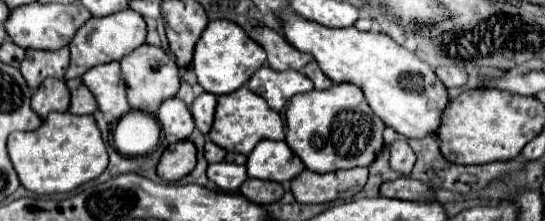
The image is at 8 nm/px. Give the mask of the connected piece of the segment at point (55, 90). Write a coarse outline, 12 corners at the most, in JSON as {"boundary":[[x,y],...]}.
{"boundary":[[47,78],[31,96],[31,108],[47,118],[67,112],[65,80]]}

